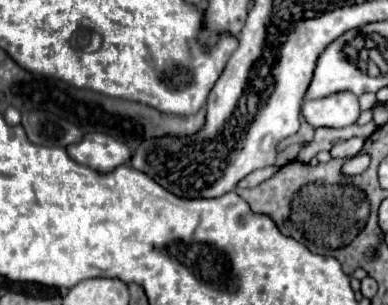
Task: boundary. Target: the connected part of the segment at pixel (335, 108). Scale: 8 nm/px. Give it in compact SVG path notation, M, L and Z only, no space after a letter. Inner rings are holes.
M339 92L321 100L307 100L301 112L313 128L345 128L357 122L361 108L357 96Z

